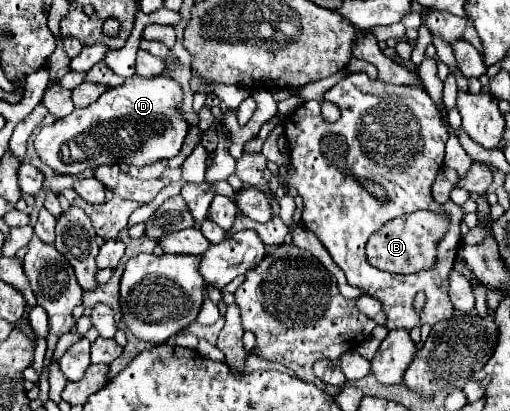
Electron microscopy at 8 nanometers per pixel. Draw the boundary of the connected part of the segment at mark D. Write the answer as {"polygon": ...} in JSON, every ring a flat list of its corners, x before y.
{"polygon":[[130,76,122,86,106,90,94,104,74,110,72,114,42,126,38,136,34,138,34,148,44,164,48,164,56,174,64,174,64,176,78,176,94,170,100,164,114,164,114,162,142,168,158,160,172,158,180,152,182,142,188,134,188,124,178,114,180,102,182,102,182,88,176,80,166,76,154,76,154,78]]}

